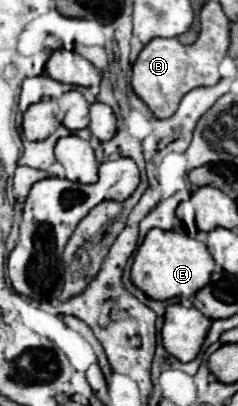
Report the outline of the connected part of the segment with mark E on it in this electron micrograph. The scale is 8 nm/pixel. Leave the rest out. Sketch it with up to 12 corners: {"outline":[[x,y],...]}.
{"outline":[[152,228],[132,282],[152,300],[194,296],[214,258],[184,232]]}

